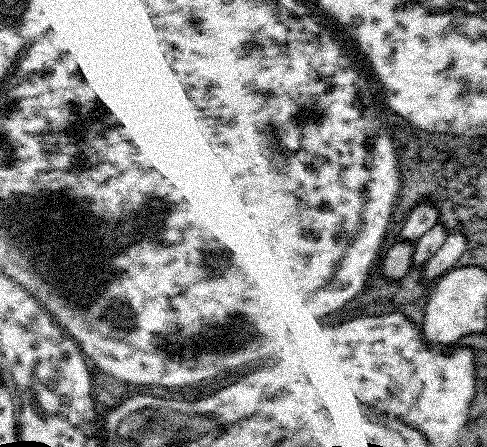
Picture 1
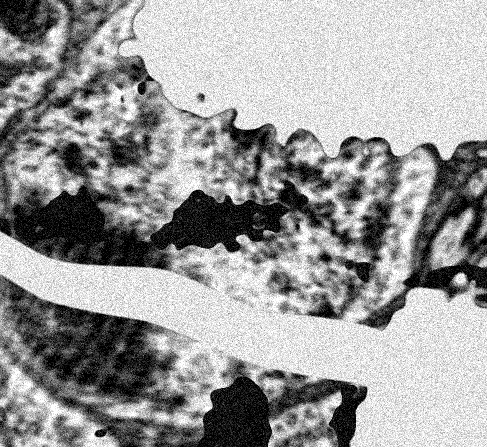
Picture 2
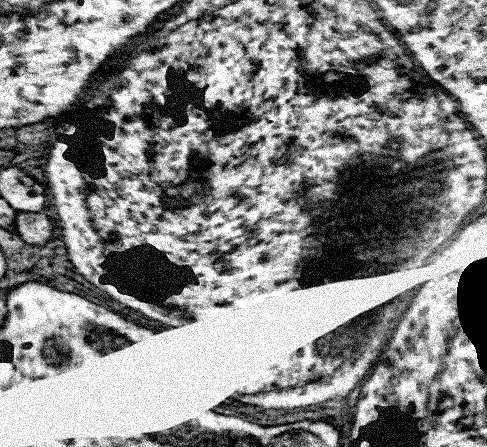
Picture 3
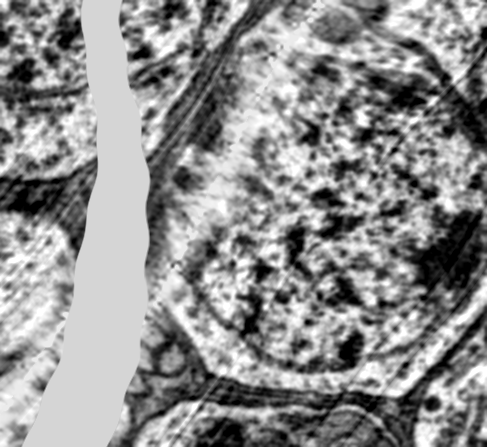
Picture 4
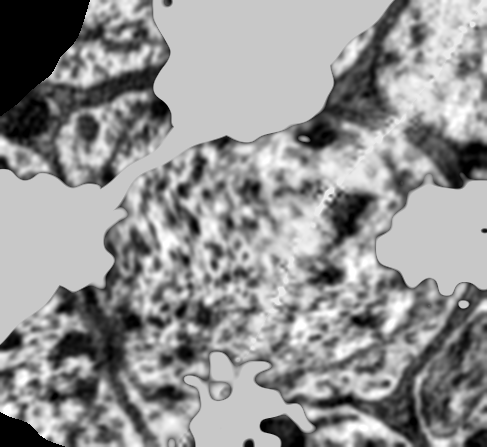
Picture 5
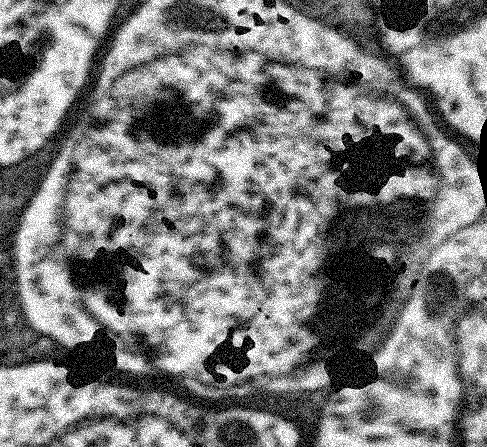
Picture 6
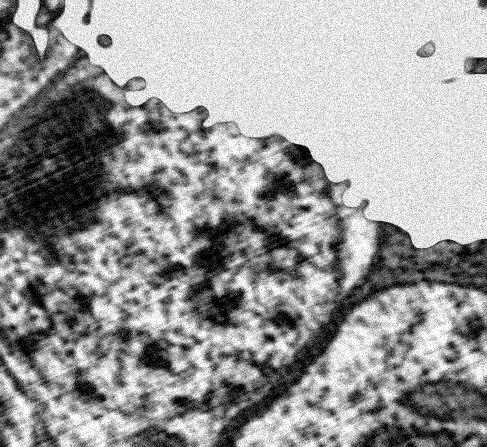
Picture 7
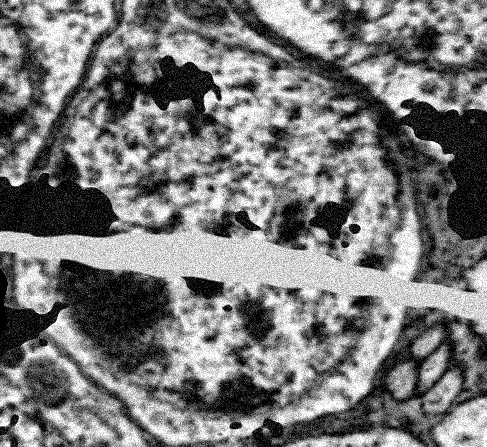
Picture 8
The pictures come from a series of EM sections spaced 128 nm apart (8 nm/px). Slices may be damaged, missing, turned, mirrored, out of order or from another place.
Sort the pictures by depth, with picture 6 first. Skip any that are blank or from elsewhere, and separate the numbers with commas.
6, 2, 7, 3, 1, 8, 4, 5

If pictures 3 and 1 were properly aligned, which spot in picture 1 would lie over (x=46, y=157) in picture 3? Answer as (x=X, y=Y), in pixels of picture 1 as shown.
(x=405, y=164)

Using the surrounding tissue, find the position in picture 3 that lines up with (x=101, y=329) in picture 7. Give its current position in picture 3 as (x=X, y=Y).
(x=306, y=72)

